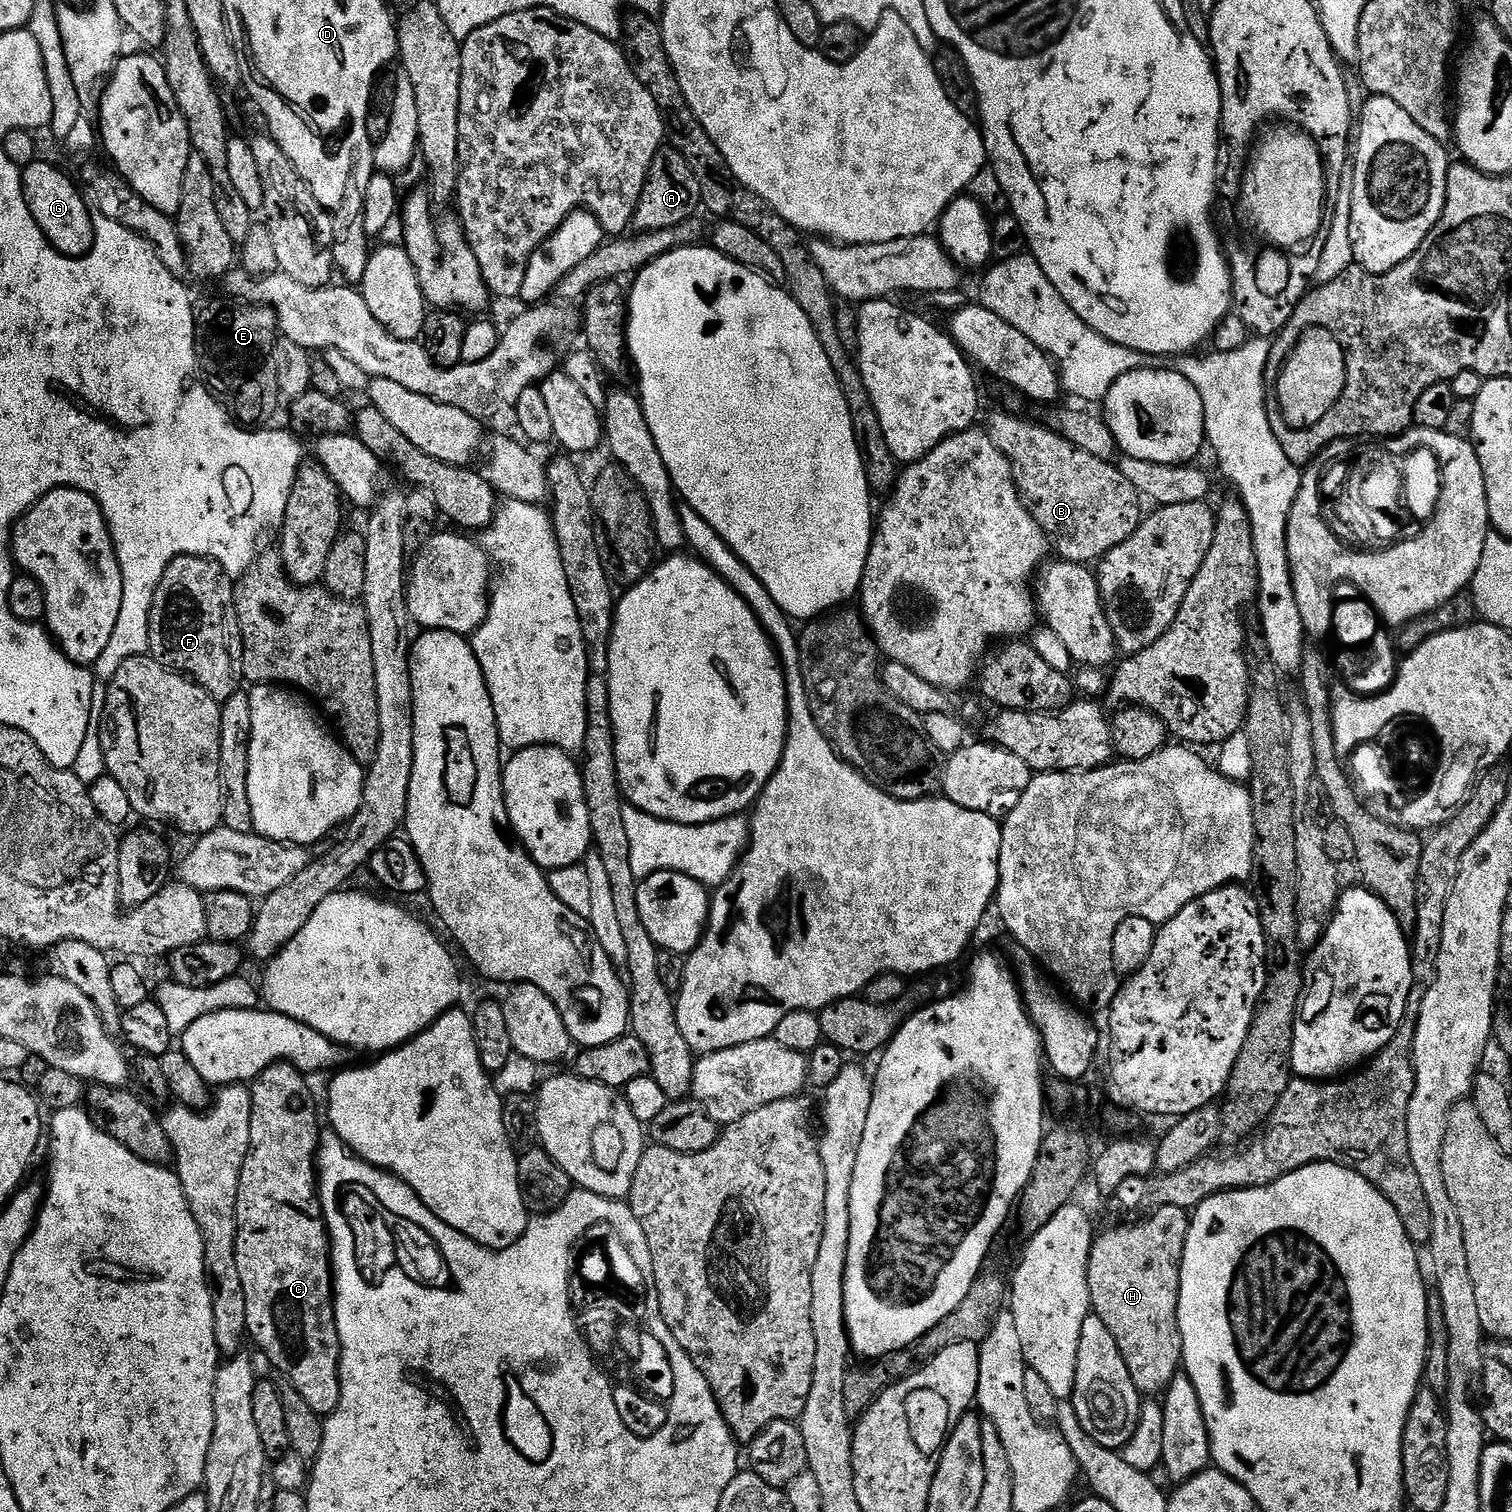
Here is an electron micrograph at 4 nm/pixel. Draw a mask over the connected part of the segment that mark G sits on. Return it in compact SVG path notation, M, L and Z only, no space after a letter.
M38 158L33 164L22 169L20 177L26 206L30 206L34 222L38 222L42 234L52 243L54 250L58 250L64 256L89 255L96 241L94 212L77 181L75 184L62 169L47 164L44 158Z

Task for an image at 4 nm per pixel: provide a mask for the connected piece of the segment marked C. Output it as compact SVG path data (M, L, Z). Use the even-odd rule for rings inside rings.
M277 1062L274 1066L270 1066L266 1070L262 1070L262 1074L251 1085L252 1089L252 1117L250 1118L250 1150L246 1162L242 1166L242 1178L238 1182L238 1238L236 1239L236 1261L238 1262L238 1275L242 1278L242 1294L246 1294L246 1326L248 1327L247 1335L250 1340L257 1344L264 1351L264 1356L284 1375L283 1379L294 1386L294 1390L298 1390L298 1394L302 1394L303 1400L310 1405L310 1410L314 1410L314 1414L318 1414L322 1418L326 1418L338 1406L340 1401L340 1339L338 1338L338 1326L336 1325L336 1301L334 1299L334 1281L332 1279L332 1246L328 1243L328 1228L324 1225L324 1212L320 1209L320 1197L318 1195L318 1169L316 1167L316 1151L320 1149L320 1133L322 1125L316 1117L316 1104L312 1101L312 1092L308 1089L305 1073L300 1072L293 1064L285 1064Z

